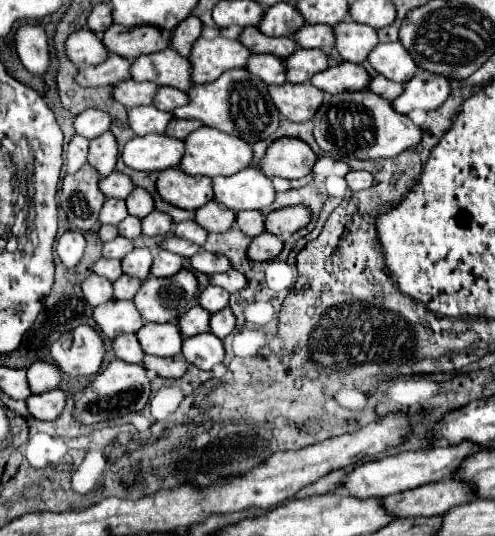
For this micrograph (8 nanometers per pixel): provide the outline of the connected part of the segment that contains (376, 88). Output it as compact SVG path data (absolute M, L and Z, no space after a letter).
M374 76L374 78L372 78L372 84L370 84L370 90L376 92L378 96L386 98L388 102L392 102L392 100L396 100L396 98L402 94L404 84L392 82L392 80L384 78L384 76Z

